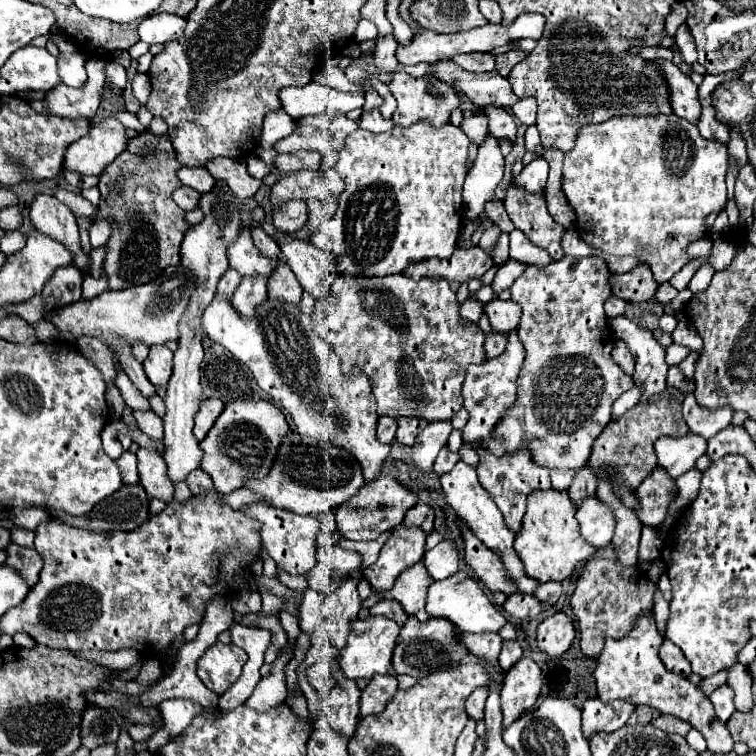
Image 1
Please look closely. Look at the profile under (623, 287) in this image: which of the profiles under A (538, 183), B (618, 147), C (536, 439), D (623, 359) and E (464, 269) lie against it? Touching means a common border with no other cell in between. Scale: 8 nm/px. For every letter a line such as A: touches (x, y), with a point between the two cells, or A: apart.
A: apart
B: touches (652, 271)
C: touches (609, 284)
D: apart
E: apart

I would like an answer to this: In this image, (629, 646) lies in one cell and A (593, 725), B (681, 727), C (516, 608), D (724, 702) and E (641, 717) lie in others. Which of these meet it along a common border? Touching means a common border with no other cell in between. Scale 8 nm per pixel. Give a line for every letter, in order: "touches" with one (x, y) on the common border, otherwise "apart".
A: touches (614, 699)
B: touches (678, 718)
C: apart
D: touches (715, 712)
E: touches (651, 707)

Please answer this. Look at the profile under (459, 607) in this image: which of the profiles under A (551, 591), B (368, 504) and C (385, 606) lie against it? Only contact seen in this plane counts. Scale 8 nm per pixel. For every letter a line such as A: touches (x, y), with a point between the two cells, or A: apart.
A: apart
B: apart
C: apart

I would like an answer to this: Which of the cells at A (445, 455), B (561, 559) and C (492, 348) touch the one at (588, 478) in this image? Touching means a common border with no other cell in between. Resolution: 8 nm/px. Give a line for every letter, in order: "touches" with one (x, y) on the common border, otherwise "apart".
A: apart
B: touches (571, 498)
C: apart

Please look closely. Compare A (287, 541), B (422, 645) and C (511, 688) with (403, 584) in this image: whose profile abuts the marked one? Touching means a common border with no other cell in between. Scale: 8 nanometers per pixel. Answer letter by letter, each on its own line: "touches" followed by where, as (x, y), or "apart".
A: apart
B: touches (418, 618)
C: apart

